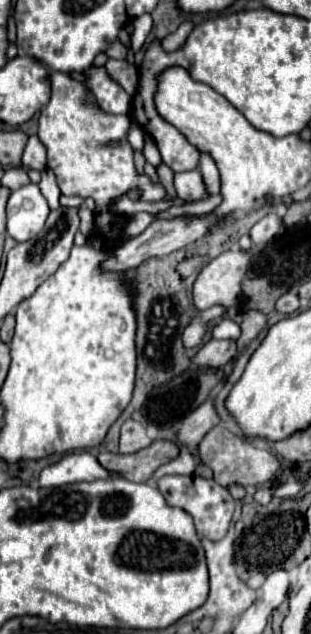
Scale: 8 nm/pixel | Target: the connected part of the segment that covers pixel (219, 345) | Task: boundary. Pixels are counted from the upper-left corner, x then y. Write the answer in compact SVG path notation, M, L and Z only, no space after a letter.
M209 340L203 344L195 356L191 356L193 366L205 366L205 368L223 368L229 358L237 354L235 342L231 340Z

